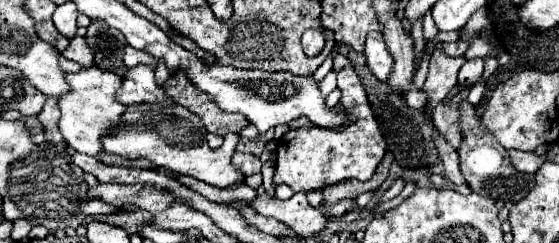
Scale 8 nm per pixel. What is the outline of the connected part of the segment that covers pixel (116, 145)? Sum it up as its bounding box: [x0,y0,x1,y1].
[102,103,246,189]

